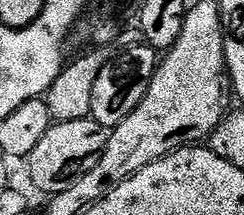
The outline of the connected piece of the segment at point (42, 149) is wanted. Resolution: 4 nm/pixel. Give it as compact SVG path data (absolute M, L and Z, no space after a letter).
M92 118L64 123L52 122L49 133L41 137L37 149L33 149L33 153L25 160L32 185L37 190L44 191L44 196L47 197L65 193L65 189L81 181L81 177L85 177L85 173L89 173L89 169L93 169L97 161L101 161L107 148L108 134L108 128L102 127Z

